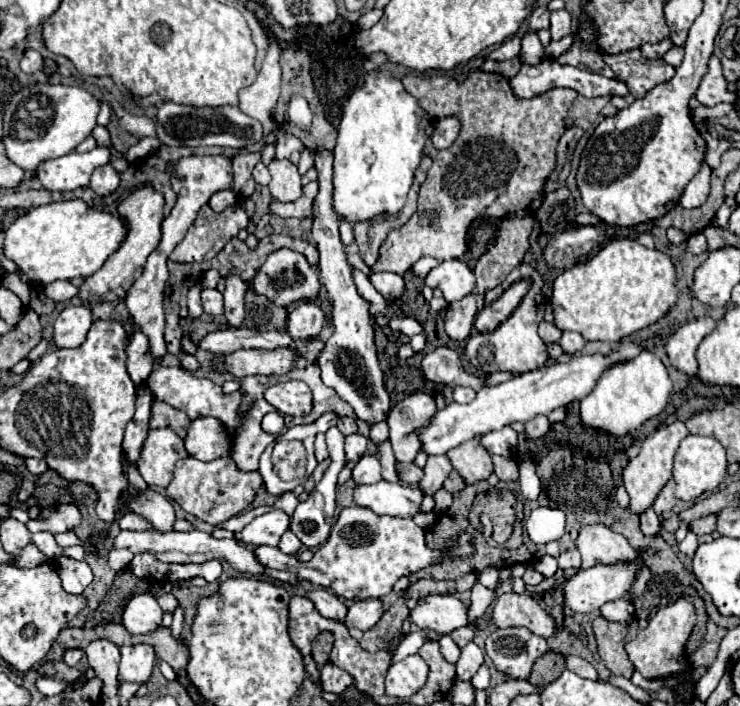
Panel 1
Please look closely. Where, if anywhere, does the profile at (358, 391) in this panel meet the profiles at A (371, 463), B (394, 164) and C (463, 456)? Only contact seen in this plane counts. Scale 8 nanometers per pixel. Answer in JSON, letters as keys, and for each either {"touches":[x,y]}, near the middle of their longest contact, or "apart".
{"A":"apart","B":{"touches":[332,186]},"C":"apart"}

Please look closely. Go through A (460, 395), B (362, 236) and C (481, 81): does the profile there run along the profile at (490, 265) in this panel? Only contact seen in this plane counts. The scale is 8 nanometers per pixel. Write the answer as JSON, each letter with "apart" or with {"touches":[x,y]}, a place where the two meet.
{"A":"apart","B":"apart","C":{"touches":[516,216]}}

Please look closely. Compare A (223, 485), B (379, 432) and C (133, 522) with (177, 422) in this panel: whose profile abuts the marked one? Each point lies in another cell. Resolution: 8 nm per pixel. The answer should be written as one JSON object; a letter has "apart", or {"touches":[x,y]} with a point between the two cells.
{"A":"apart","B":"apart","C":"apart"}

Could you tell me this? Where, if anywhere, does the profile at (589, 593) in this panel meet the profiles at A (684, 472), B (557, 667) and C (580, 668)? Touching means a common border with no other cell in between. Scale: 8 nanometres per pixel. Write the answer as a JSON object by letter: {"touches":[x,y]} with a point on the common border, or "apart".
{"A":"apart","B":"apart","C":"apart"}

